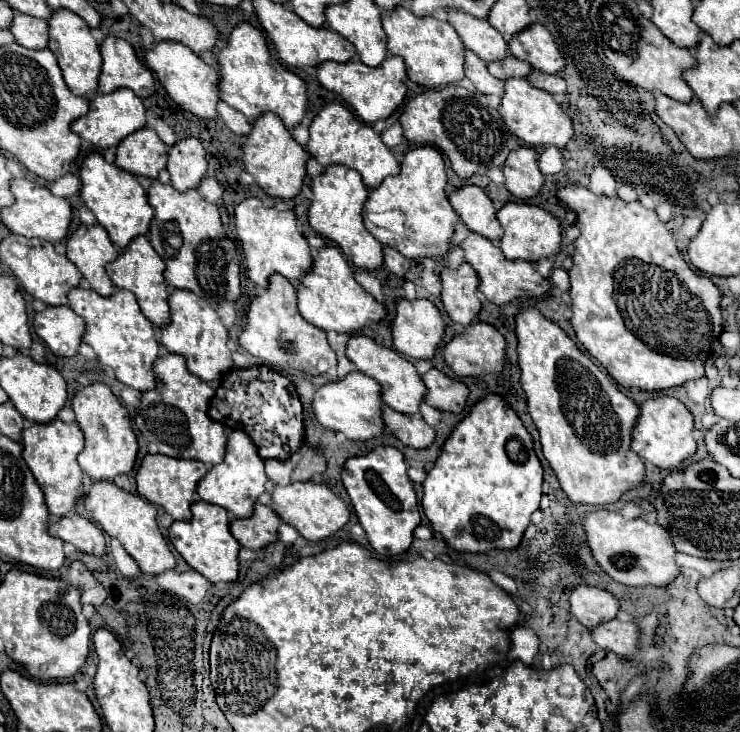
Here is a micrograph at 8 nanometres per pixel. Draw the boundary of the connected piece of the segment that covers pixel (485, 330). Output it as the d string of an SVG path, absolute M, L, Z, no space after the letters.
M473 322L463 334L453 336L443 346L443 360L457 376L483 376L489 372L499 372L505 364L505 338L485 322Z

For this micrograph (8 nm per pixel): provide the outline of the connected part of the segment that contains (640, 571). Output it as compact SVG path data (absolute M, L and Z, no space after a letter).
M599 510L599 530L585 530L585 536L595 562L615 582L627 586L665 586L679 574L671 536L659 524L649 524L641 518L625 520L619 512Z

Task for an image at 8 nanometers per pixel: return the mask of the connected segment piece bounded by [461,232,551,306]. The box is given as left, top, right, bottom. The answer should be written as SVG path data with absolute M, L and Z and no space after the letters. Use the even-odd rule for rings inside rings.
M469 232L469 236L465 238L465 242L461 244L463 252L465 252L465 262L469 262L473 266L473 270L479 274L479 290L481 294L493 302L493 304L505 304L505 302L511 302L515 298L521 298L521 296L541 296L545 294L551 284L547 278L539 276L531 262L509 262L503 254L501 254L501 248L497 248L491 240L475 234L475 232Z

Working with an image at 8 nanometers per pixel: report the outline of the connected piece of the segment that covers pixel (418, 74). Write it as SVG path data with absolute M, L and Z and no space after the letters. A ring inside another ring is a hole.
M397 6L397 10L385 12L381 20L383 20L383 30L387 34L387 50L391 54L403 56L407 66L407 76L413 82L425 88L439 88L443 84L453 84L463 78L465 46L449 22L437 20L433 16L417 18L405 6Z

